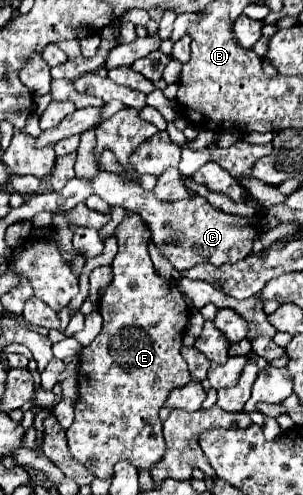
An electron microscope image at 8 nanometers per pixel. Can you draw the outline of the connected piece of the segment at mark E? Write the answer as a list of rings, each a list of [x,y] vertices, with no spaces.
[[[126,211],[124,221],[116,227],[116,239],[118,239],[118,253],[112,263],[114,277],[100,299],[100,315],[104,317],[104,327],[100,335],[92,341],[92,345],[82,349],[80,369],[78,369],[76,419],[66,431],[70,453],[82,465],[86,465],[98,479],[110,479],[114,475],[114,465],[118,461],[128,461],[136,469],[148,471],[162,459],[166,443],[162,437],[162,421],[158,419],[158,411],[168,399],[172,389],[182,387],[190,381],[186,361],[180,355],[182,337],[188,325],[190,311],[178,287],[162,279],[152,267],[148,255],[148,243],[150,243],[148,225],[142,221],[142,217],[138,217],[138,213]]]

